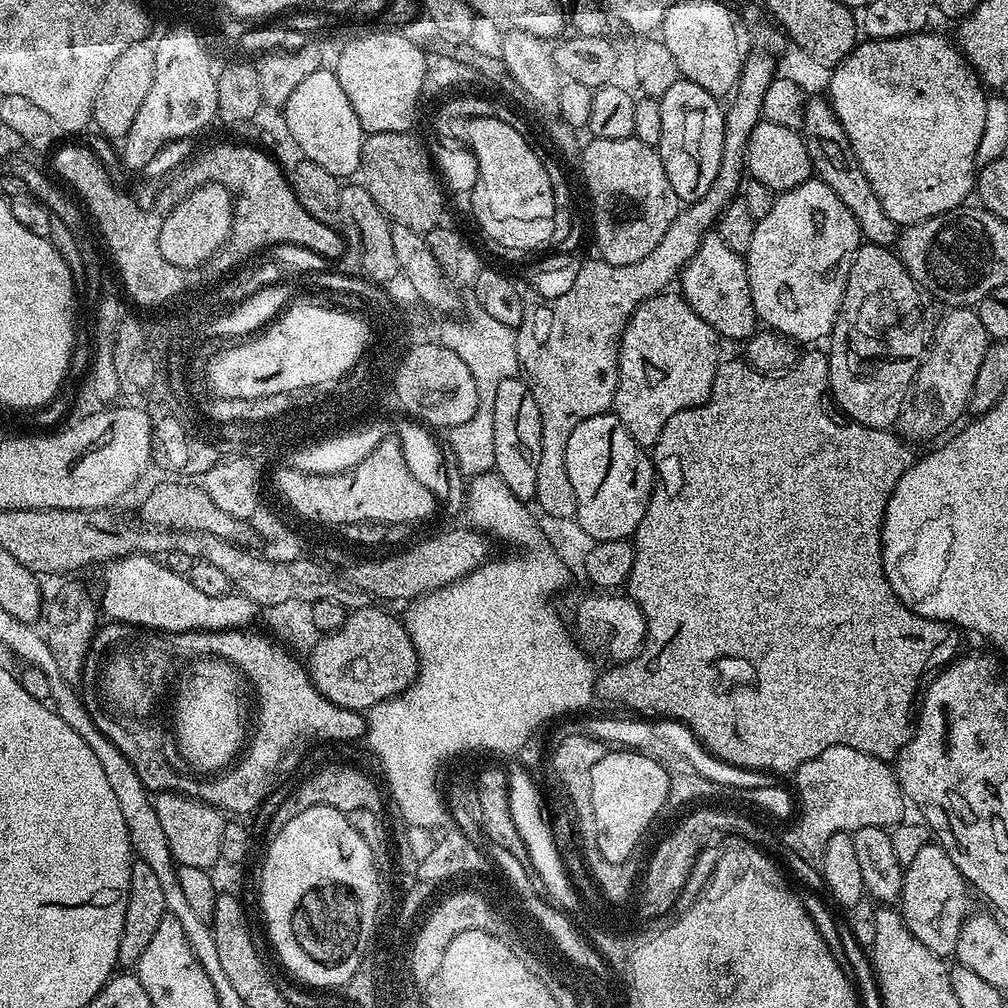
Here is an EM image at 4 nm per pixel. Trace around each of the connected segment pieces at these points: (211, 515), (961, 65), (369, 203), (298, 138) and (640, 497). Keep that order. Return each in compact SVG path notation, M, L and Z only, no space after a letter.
M162 482L156 485L140 506L141 521L149 527L162 528L165 531L204 532L216 534L241 548L257 547L260 542L259 529L256 530L251 519L236 517L218 508L209 498L205 489L180 482Z
M932 30L916 32L913 36L899 36L889 40L869 40L857 43L851 54L831 69L828 80L828 92L826 99L832 104L834 114L838 122L842 122L842 130L846 138L852 143L854 154L858 158L858 166L862 166L862 174L870 178L870 186L874 186L874 194L878 194L878 202L882 202L882 210L898 226L917 224L923 220L929 220L935 216L941 216L947 212L955 212L965 203L967 196L971 197L974 192L974 181L977 174L976 155L978 154L978 142L982 142L982 129L986 127L986 106L988 96L985 85L976 75L971 64L964 59L964 53L955 43L952 44L944 36L935 36Z
M345 183L340 189L342 194L342 226L339 231L344 237L343 271L349 276L367 280L373 285L395 281L400 267L394 254L394 242L390 238L390 221L384 211L370 198L363 183Z
M321 66L317 72L310 74L310 78L305 78L300 83L298 90L294 90L294 94L290 94L285 129L287 135L292 136L294 142L298 142L298 146L302 146L306 158L318 162L322 170L330 170L330 174L334 174L337 178L348 178L344 176L350 175L351 172L352 175L359 173L366 133L358 122L358 114L354 114L354 106L350 106L350 98L346 98L346 90L342 90L335 71L328 69L327 72L327 67Z
M615 414L586 418L586 422L578 422L578 426L574 426L574 431L570 433L570 442L566 442L566 474L570 474L570 486L574 486L574 519L586 534L590 534L590 538L596 542L628 540L635 533L652 496L654 465L649 453L633 442L626 426L622 426Z

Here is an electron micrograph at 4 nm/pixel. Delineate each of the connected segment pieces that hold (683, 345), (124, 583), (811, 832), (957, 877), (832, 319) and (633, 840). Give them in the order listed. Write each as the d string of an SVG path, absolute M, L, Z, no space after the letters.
M674 294L651 296L646 303L636 307L628 320L620 338L620 360L626 360L626 354L630 354L630 360L638 362L638 384L650 390L650 400L654 400L656 408L668 408L668 412L673 412L670 418L674 418L674 414L682 410L700 407L711 396L716 369L722 360L716 340L718 333L706 321L698 318L698 314L685 300L676 304Z
M137 554L134 556L122 556L118 560L113 560L111 563L107 565L103 569L104 572L104 589L101 590L100 596L98 595L98 604L99 607L102 609L103 615L104 612L109 621L112 622L119 622L124 625L131 625L131 626L139 626L141 629L155 629L162 631L164 633L177 633L177 632L227 632L229 630L244 630L247 629L249 626L248 624L252 624L255 622L256 618L258 620L258 606L250 599L246 598L245 596L241 596L239 594L233 594L230 596L223 596L222 598L206 598L206 594L202 594L199 592L198 589L192 583L188 581L187 576L180 576L174 570L168 568L163 563L160 564L158 561L159 559L153 558L151 555L148 554Z
M845 744L827 747L817 758L804 762L794 773L796 788L794 792L798 803L798 830L796 832L797 849L808 858L820 858L824 855L826 843L834 833L853 832L866 826L892 828L904 819L906 798L896 780L895 771L887 761L874 758L868 752L854 750Z
M935 842L922 846L922 850L918 850L918 854L914 857L914 862L907 865L903 869L903 873L904 885L900 891L898 911L904 918L904 925L908 927L910 934L914 934L914 938L918 938L918 942L922 942L922 946L926 946L926 950L930 950L941 958L951 957L956 951L958 934L974 908L972 905L973 893L970 891L968 881L964 880L958 866L954 866L954 862L950 862L948 851Z
M819 178L808 180L789 192L779 193L770 214L756 222L754 239L746 253L752 305L759 323L797 342L831 337L832 325L836 322L846 290L852 253L861 243L860 227L854 214L846 210L842 198L838 198L838 194L834 194L834 190Z
M608 750L596 766L590 770L593 790L594 826L597 827L598 847L607 862L622 864L632 860L644 831L656 820L656 815L670 800L668 794L669 769L659 760L635 750Z

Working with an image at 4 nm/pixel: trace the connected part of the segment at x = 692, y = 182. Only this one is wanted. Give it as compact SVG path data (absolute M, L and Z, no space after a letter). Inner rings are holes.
M683 78L676 80L674 86L670 86L670 90L666 90L666 94L662 94L658 99L662 110L662 138L658 151L662 158L662 166L666 166L666 178L670 178L670 186L674 186L674 194L678 194L680 201L701 200L706 190L714 186L714 178L718 178L724 149L725 109L717 97L702 90L702 86L694 86L694 82Z

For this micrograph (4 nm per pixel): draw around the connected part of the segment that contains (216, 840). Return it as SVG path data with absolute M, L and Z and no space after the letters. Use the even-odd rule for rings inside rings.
M181 791L155 793L152 805L158 814L158 822L162 822L166 842L170 842L172 858L177 865L212 870L221 861L222 834L226 823L221 809L205 804L194 796L184 795Z

